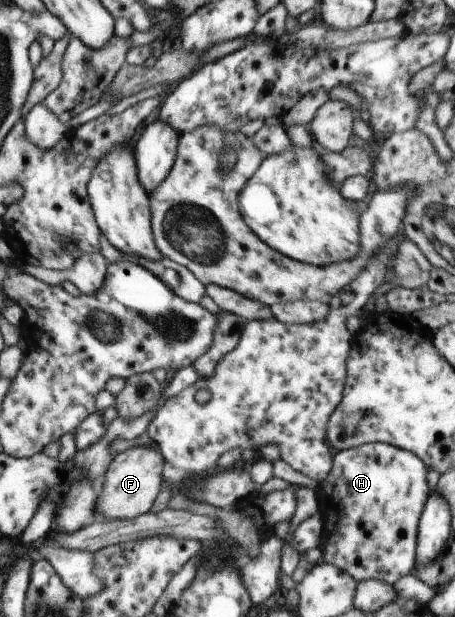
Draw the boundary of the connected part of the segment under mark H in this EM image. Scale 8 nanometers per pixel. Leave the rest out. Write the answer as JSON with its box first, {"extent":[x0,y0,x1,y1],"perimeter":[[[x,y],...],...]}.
{"extent":[318,442,431,585],"perimeter":[[[368,442],[334,452],[332,470],[318,488],[318,510],[322,513],[325,526],[318,547],[323,553],[322,561],[340,567],[357,582],[377,579],[394,585],[402,577],[410,575],[417,565],[418,522],[431,492],[426,482],[427,471],[422,460],[414,453],[387,442]]]}

